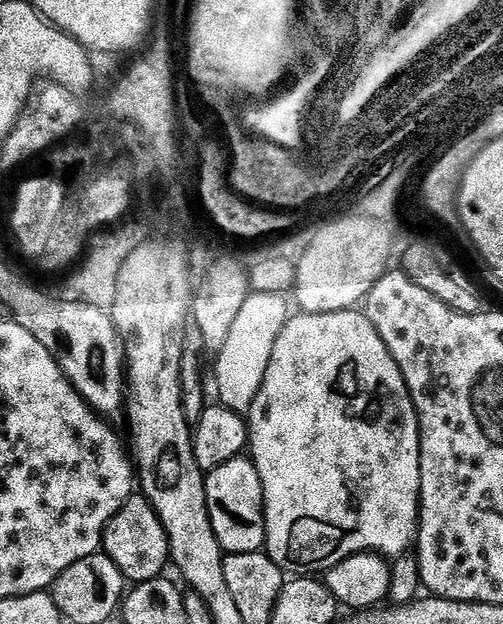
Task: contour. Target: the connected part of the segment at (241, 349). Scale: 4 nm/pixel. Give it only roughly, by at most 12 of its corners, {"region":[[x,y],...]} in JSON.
{"region":[[253,291],[217,351],[217,399],[241,414],[290,319],[283,293]]}

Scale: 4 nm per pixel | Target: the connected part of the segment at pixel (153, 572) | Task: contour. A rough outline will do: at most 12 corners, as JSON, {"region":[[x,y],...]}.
{"region":[[128,497],[102,548],[132,584],[159,579],[171,557],[148,498]]}

